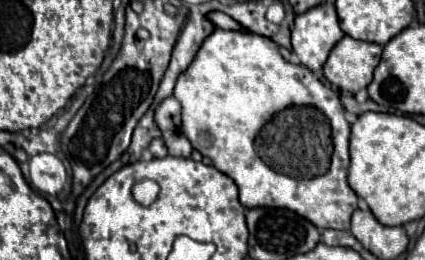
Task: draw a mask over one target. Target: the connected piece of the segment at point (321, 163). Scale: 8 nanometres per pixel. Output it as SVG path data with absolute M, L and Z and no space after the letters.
M216 29L202 43L190 67L178 77L174 97L182 105L182 133L190 139L196 151L212 159L216 169L236 181L240 189L240 203L244 207L290 209L312 221L320 231L350 229L350 217L352 211L358 209L358 197L346 183L350 165L350 123L344 119L344 107L338 95L318 81L310 69L286 63L272 39L256 33Z

